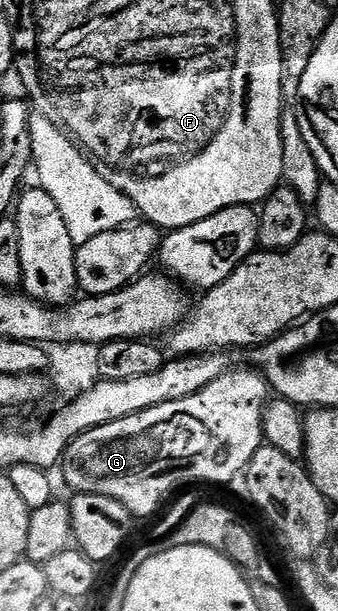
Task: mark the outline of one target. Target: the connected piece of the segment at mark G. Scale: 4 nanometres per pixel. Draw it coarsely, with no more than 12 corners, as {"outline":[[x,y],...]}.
{"outline":[[246,367],[83,433],[72,490],[145,519],[229,483],[263,445]]}

